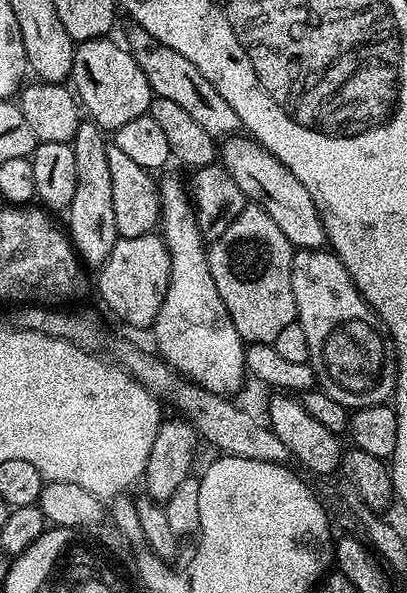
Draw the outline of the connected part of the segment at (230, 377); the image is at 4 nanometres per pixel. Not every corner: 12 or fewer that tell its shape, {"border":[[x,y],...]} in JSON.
{"border":[[162,180],[171,259],[151,334],[161,360],[233,395],[245,347],[211,279],[190,190]]}

